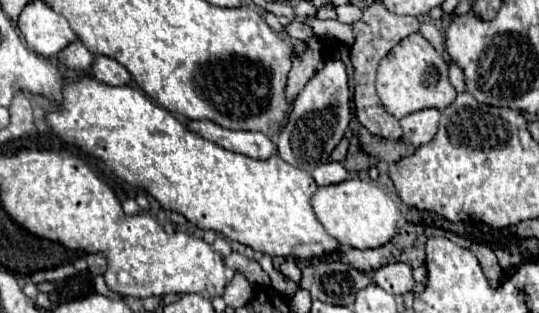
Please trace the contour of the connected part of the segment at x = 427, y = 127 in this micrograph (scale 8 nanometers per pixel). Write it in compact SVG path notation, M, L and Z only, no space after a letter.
M437 109L415 111L415 113L401 119L403 139L413 143L415 147L425 145L435 137L437 125L439 125L439 111Z

